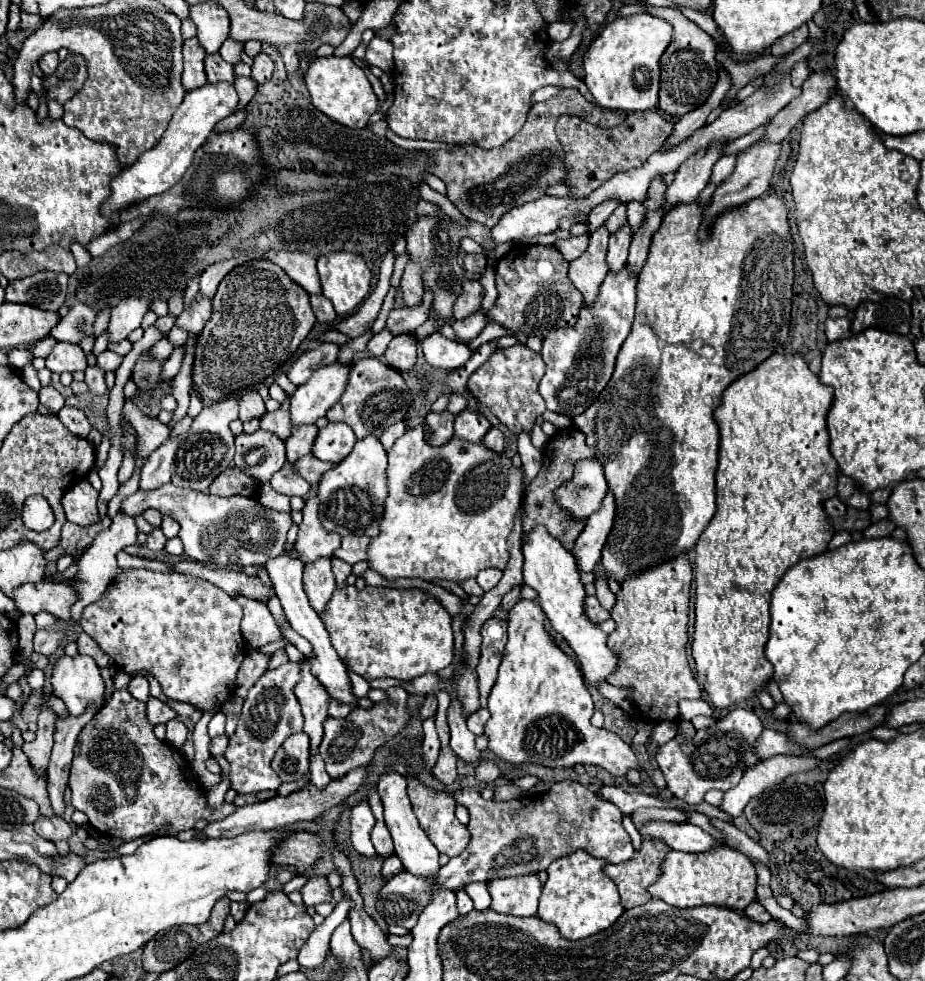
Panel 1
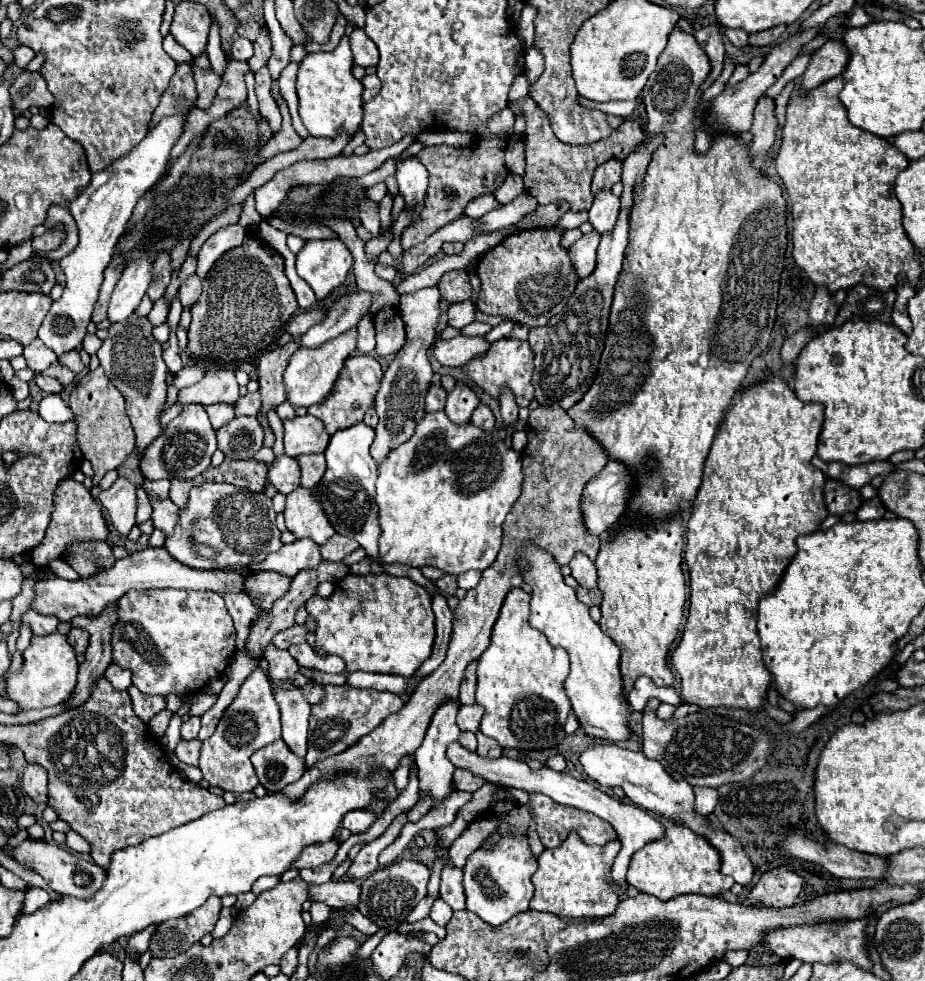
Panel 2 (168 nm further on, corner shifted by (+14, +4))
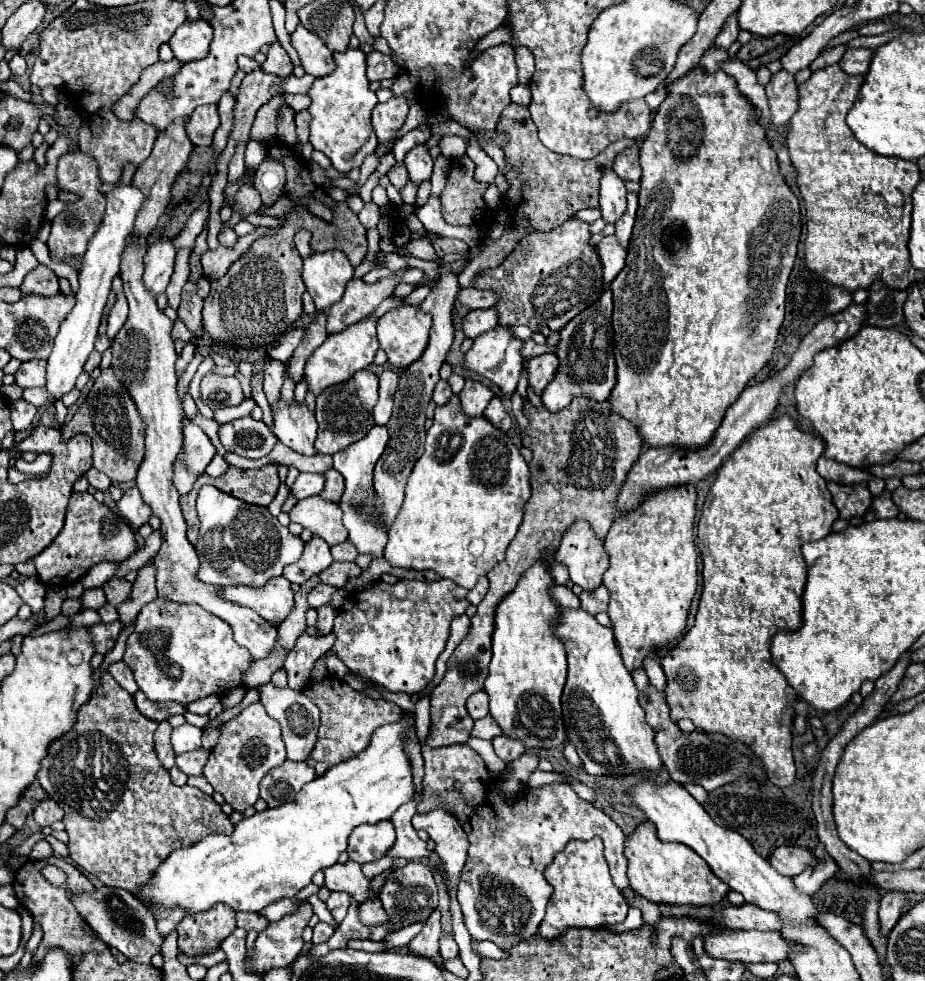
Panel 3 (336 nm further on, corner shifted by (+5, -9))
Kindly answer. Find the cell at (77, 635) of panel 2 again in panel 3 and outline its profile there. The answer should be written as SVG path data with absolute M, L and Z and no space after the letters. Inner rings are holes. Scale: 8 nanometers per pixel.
M113 621L113 623L99 623L99 625L93 625L89 631L93 635L93 641L95 641L95 649L97 653L107 653L115 647L115 641L121 633L121 623L119 621Z

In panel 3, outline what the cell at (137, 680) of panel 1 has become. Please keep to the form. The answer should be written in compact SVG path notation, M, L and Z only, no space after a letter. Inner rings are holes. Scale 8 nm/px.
M117 661L117 663L111 663L109 665L109 673L115 677L115 681L125 689L129 691L131 695L135 695L135 691L139 689L135 679L133 679L133 671L123 663L123 661Z

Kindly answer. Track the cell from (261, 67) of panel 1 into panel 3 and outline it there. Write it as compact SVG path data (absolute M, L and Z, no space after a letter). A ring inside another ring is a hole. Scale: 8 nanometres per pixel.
M279 43L269 45L269 53L267 53L267 61L261 65L261 69L265 73L273 73L273 75L291 75L293 73L293 65L289 61L289 55L285 53L285 49Z

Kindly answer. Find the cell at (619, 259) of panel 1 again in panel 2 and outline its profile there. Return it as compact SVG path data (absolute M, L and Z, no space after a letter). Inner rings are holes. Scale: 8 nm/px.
M602 190L600 194L596 194L592 208L588 210L590 214L590 224L598 234L608 234L614 230L616 218L620 212L620 200L610 192L610 190Z

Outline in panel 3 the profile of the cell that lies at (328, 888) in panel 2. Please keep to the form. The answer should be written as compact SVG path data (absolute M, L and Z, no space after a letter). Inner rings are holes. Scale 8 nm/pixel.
M371 899L369 903L361 903L359 905L359 919L365 925L371 925L371 927L377 927L377 925L387 925L389 927L391 925L379 899Z

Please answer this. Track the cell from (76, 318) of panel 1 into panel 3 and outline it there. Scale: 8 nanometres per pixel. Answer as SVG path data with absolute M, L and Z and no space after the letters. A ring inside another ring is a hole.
M123 185L123 187L117 187L111 193L107 193L107 211L105 211L103 223L101 223L99 231L93 235L93 239L89 241L87 253L83 257L83 265L79 269L79 291L75 295L77 303L75 303L73 311L69 313L69 317L61 323L61 331L55 337L53 351L47 359L45 389L47 389L49 401L45 403L45 407L57 403L65 393L69 393L75 387L75 381L81 375L89 353L93 351L93 343L95 343L101 315L103 315L103 309L107 303L107 295L111 291L111 281L119 273L119 259L125 249L125 239L133 231L135 215L139 213L143 199L145 197L141 195L141 191L133 185Z

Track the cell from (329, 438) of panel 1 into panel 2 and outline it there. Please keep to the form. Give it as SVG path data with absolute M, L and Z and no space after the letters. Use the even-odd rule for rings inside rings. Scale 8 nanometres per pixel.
M296 416L284 422L284 454L292 458L300 454L322 454L328 442L330 434L314 416Z

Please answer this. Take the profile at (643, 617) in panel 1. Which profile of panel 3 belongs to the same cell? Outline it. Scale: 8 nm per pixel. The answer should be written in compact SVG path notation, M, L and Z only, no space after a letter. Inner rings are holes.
M677 485L645 495L641 503L615 519L605 535L609 569L603 585L611 593L609 617L625 667L643 667L643 659L671 639L679 639L687 625L687 613L697 589L695 551L695 485Z

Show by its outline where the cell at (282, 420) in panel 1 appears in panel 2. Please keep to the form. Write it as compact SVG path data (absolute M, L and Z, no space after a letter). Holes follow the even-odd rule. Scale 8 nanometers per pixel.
M296 336L292 342L284 344L278 350L266 352L260 358L260 374L258 374L258 382L260 382L260 394L262 394L262 408L258 412L258 422L264 428L264 446L272 446L274 444L274 432L268 424L268 410L276 408L278 404L282 404L286 400L284 394L284 384L282 384L282 374L288 366L290 356L300 348L300 336Z

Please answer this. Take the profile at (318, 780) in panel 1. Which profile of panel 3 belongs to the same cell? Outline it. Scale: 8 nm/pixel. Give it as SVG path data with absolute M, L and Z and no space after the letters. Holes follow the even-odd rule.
M273 683L257 687L257 691L259 691L259 699L261 699L263 707L267 709L267 713L281 723L287 759L289 761L305 761L309 751L313 749L315 741L317 741L319 709L315 707L315 703L309 697L305 697L301 691L295 691L291 687L275 687Z

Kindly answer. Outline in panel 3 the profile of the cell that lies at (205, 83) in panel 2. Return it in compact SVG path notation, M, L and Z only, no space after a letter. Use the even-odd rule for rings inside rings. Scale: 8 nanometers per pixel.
M197 107L197 111L191 115L189 123L185 125L187 137L195 147L207 147L211 145L213 133L219 127L219 115L217 115L217 107Z

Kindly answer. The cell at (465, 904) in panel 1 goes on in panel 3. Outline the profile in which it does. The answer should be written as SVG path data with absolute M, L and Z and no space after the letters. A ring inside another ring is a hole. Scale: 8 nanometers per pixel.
M447 935L441 937L441 949L439 949L439 951L441 951L443 961L459 957L459 951L457 951L457 943L455 943L455 939L453 939L453 937L447 937Z

